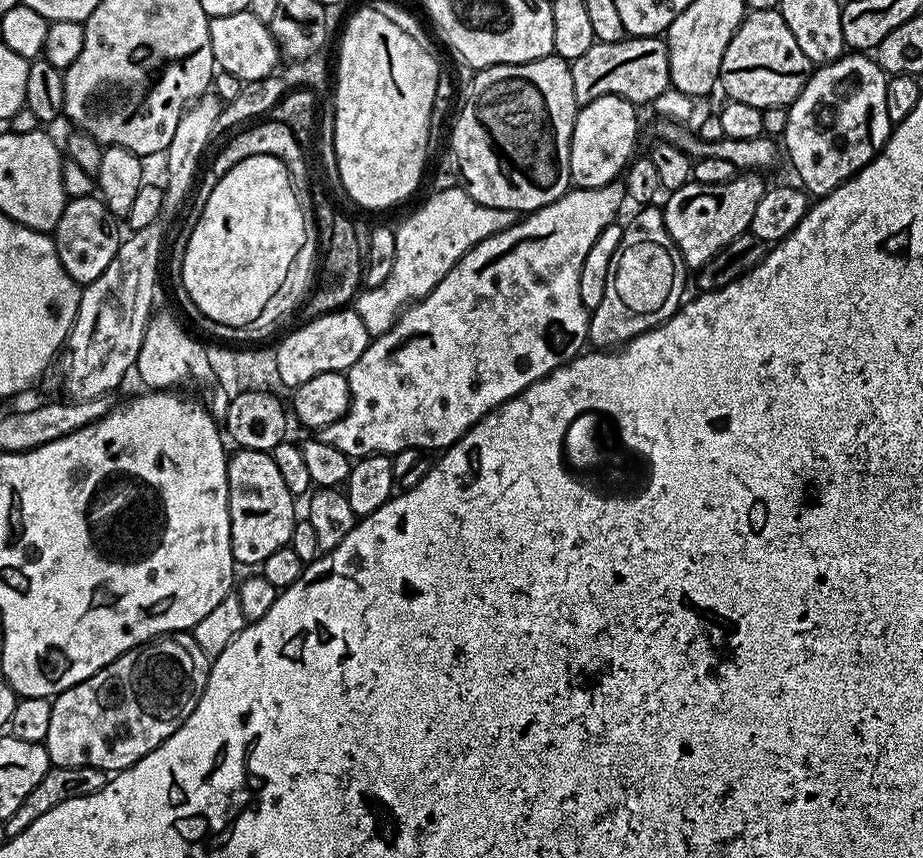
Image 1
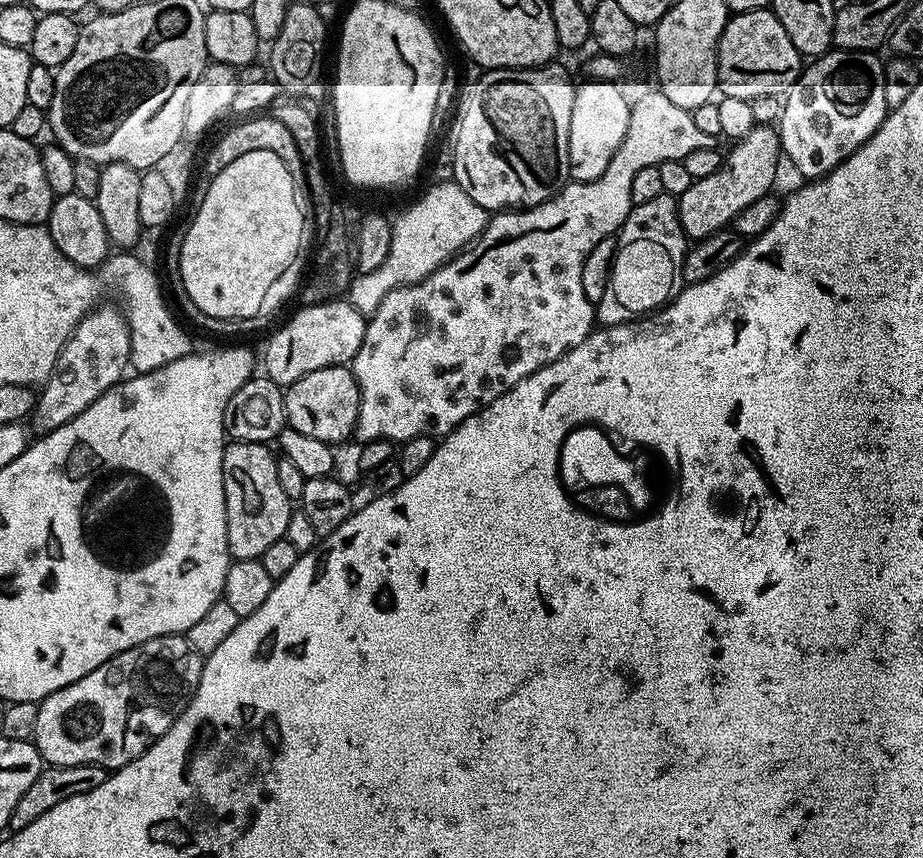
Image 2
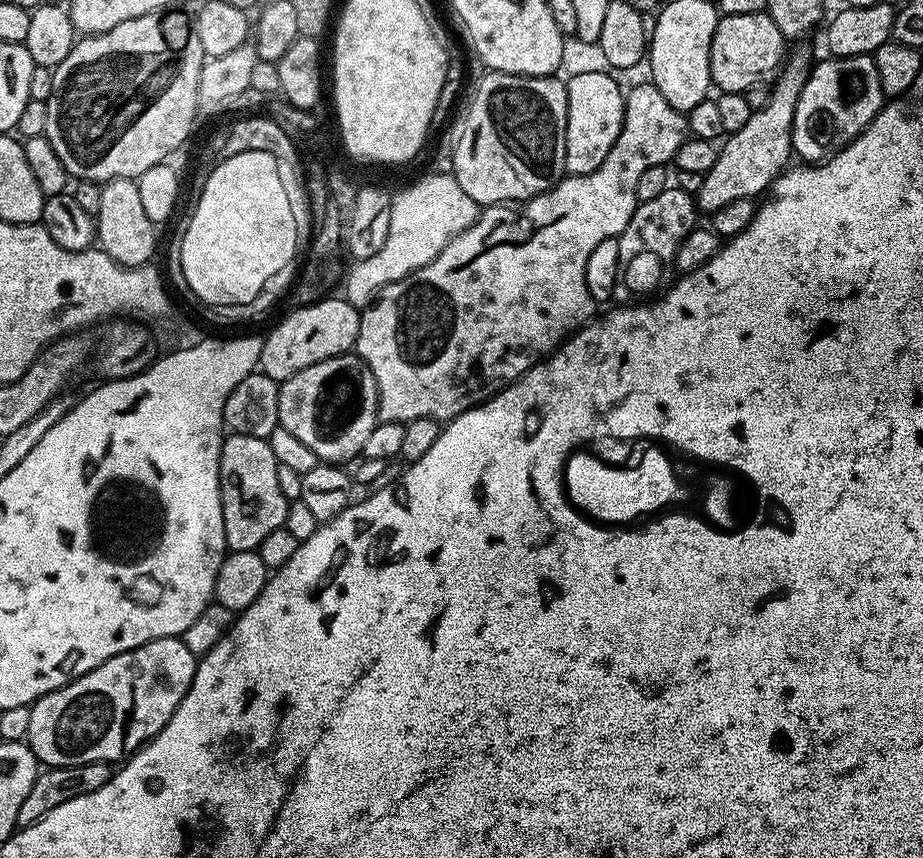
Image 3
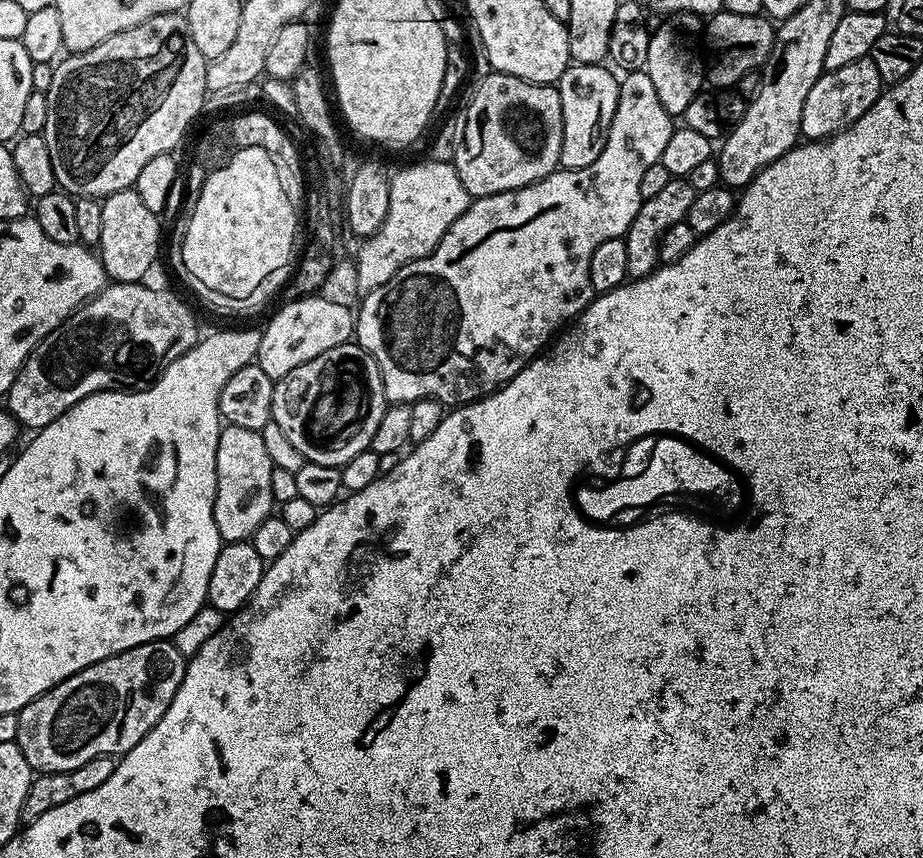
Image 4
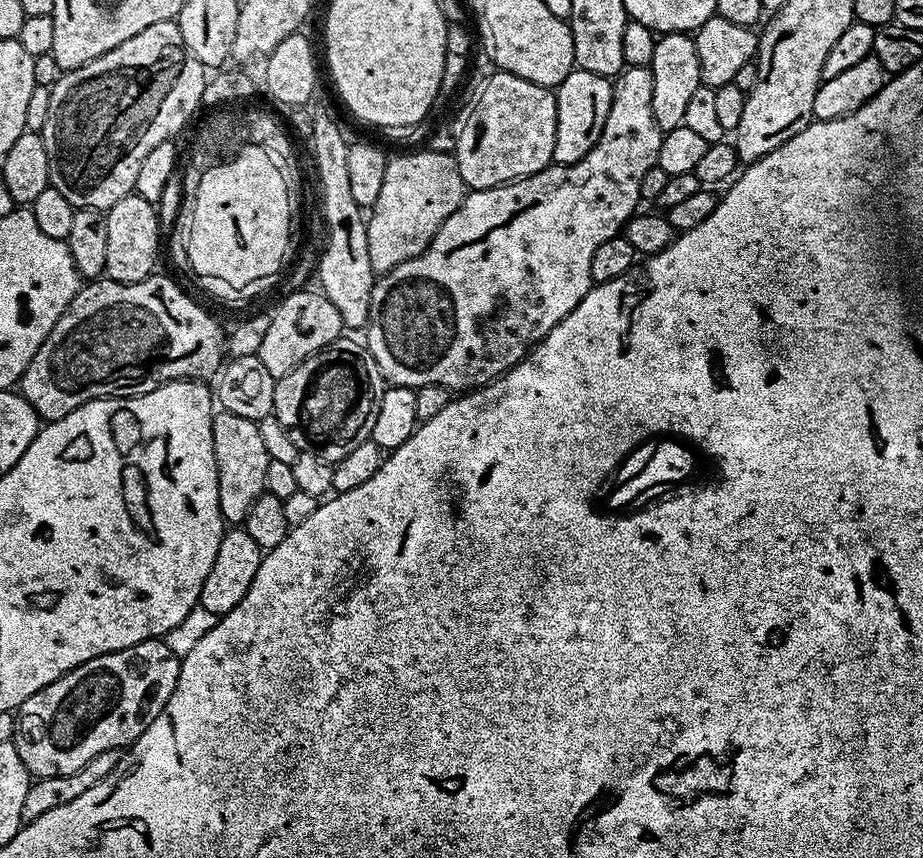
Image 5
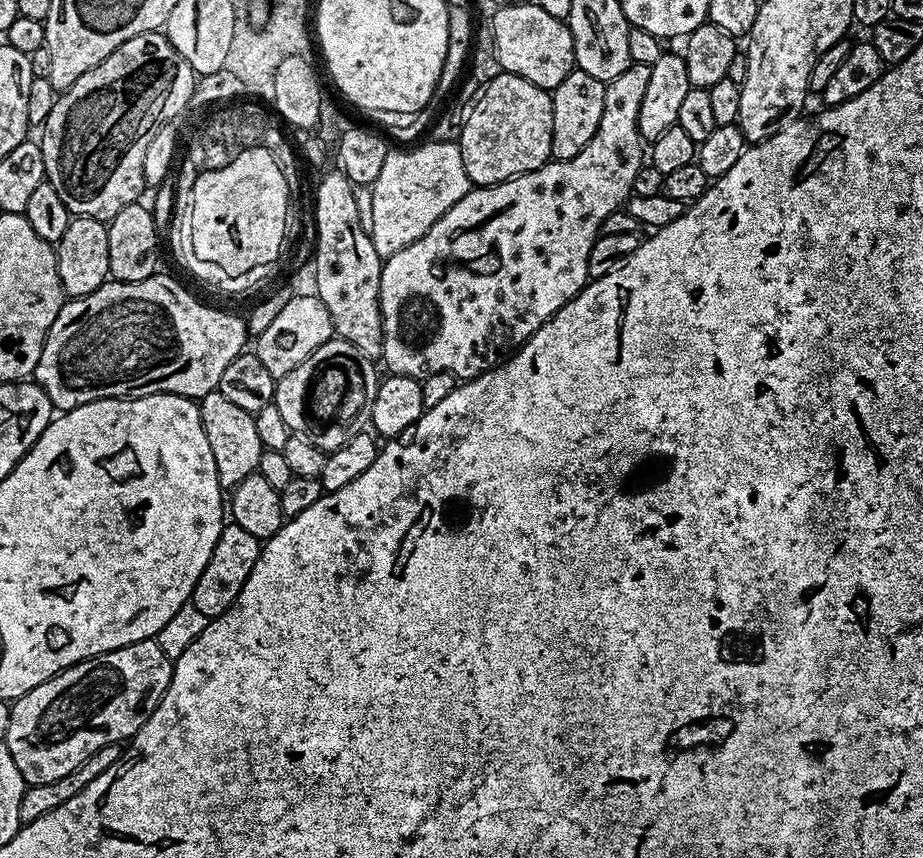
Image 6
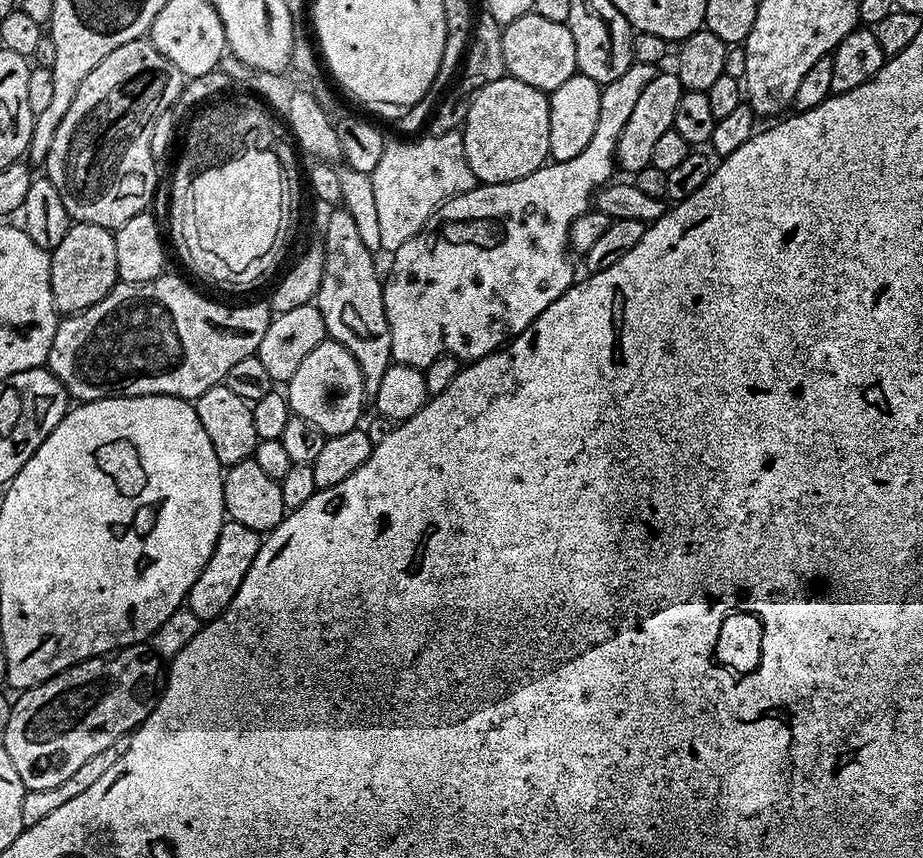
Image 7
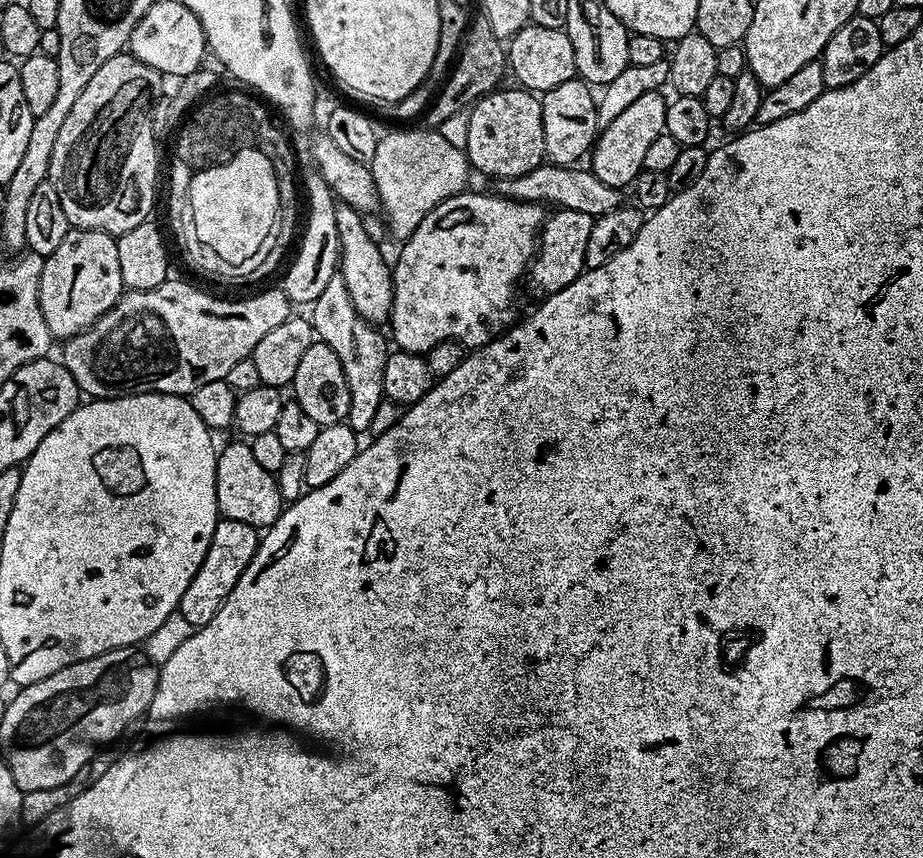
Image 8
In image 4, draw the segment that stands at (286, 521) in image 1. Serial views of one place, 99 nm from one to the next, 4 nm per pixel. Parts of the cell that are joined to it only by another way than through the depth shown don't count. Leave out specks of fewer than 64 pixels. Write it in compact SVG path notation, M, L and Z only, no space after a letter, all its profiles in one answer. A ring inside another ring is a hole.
M233 424L221 427L216 455L214 526L218 526L218 534L224 544L251 541L258 526L273 515L274 501L270 490L272 469L270 454L266 454L266 442L262 442L259 432Z

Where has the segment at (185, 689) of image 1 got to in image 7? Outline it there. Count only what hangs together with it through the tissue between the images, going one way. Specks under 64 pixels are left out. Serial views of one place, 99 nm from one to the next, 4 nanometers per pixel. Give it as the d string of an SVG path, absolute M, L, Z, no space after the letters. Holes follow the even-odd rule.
M147 643L131 644L128 648L118 648L115 652L107 656L95 656L89 660L78 662L66 670L62 670L54 678L42 682L33 688L25 688L19 693L20 697L12 700L12 709L10 710L10 722L6 725L6 738L2 741L2 746L6 754L10 754L10 762L14 762L14 770L18 770L18 778L22 778L24 787L27 790L50 790L50 786L59 786L61 782L66 782L70 774L75 774L80 767L85 764L89 758L94 758L94 754L99 754L101 750L106 750L116 740L123 740L129 734L139 728L140 723L148 717L153 708L156 707L158 699L158 689L162 684L162 661Z

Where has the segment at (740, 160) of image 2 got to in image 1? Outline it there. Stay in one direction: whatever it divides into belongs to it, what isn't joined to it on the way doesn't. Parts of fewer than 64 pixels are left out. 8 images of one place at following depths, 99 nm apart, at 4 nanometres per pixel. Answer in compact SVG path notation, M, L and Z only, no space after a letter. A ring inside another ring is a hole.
M737 174L721 184L689 182L667 193L668 201L662 204L666 230L670 230L670 238L674 238L689 269L700 269L734 238L751 229L754 209L766 191L763 178L760 174Z

